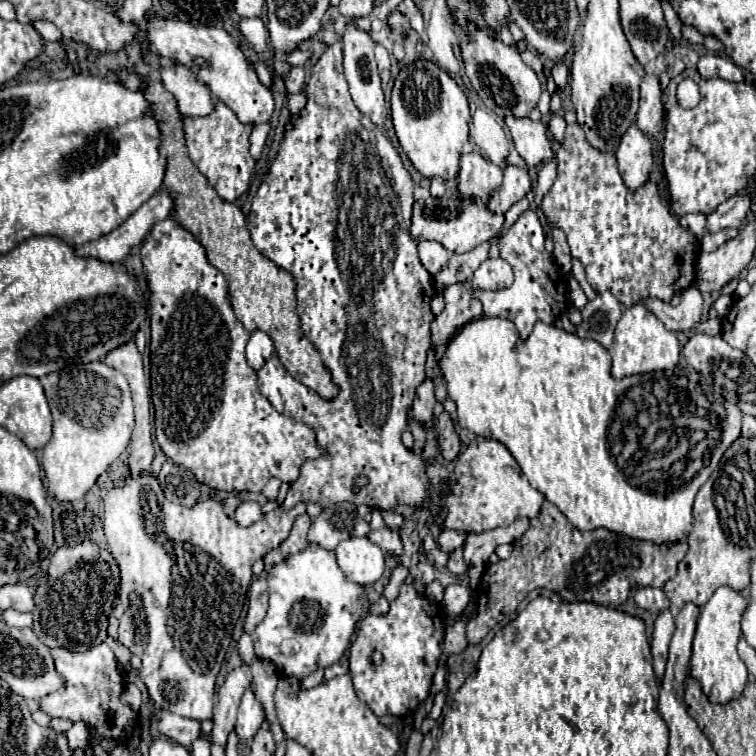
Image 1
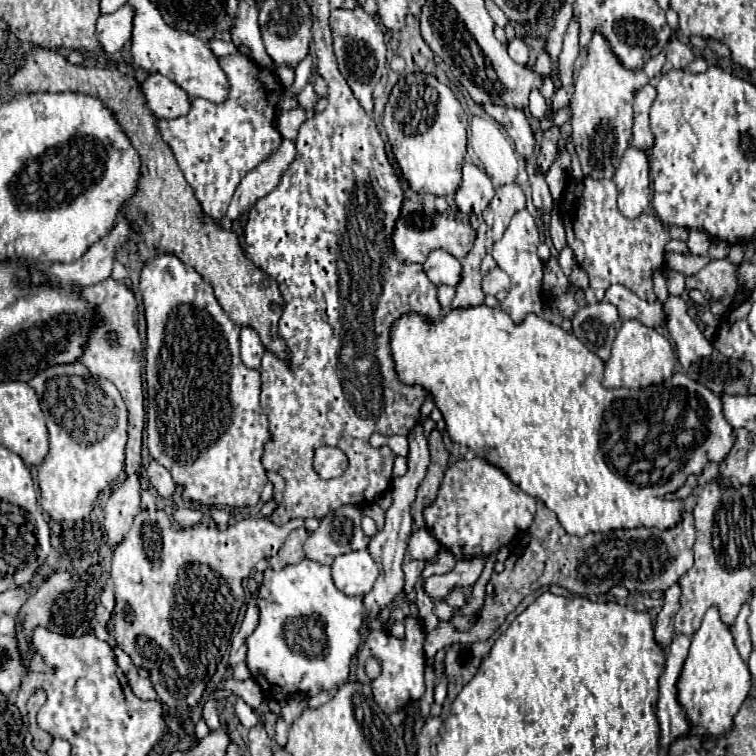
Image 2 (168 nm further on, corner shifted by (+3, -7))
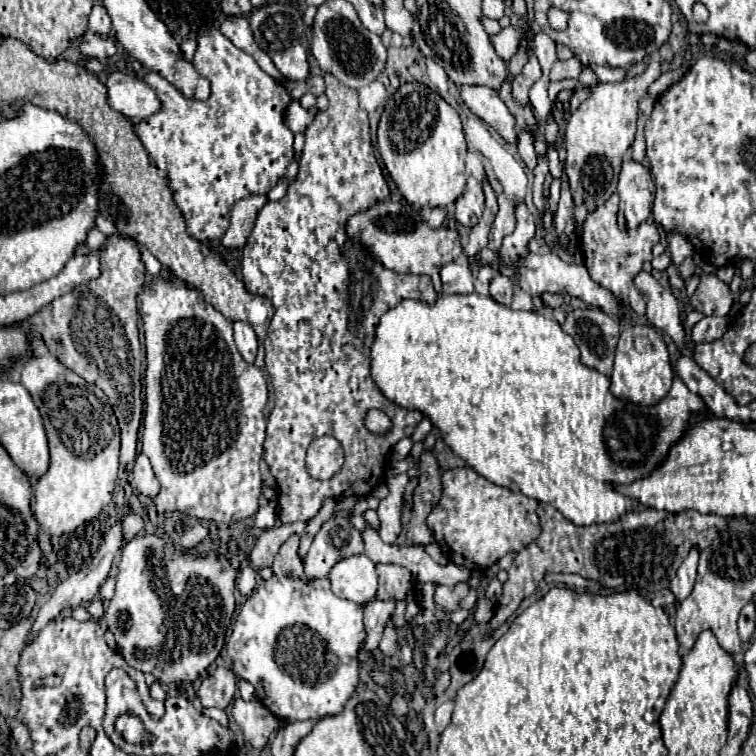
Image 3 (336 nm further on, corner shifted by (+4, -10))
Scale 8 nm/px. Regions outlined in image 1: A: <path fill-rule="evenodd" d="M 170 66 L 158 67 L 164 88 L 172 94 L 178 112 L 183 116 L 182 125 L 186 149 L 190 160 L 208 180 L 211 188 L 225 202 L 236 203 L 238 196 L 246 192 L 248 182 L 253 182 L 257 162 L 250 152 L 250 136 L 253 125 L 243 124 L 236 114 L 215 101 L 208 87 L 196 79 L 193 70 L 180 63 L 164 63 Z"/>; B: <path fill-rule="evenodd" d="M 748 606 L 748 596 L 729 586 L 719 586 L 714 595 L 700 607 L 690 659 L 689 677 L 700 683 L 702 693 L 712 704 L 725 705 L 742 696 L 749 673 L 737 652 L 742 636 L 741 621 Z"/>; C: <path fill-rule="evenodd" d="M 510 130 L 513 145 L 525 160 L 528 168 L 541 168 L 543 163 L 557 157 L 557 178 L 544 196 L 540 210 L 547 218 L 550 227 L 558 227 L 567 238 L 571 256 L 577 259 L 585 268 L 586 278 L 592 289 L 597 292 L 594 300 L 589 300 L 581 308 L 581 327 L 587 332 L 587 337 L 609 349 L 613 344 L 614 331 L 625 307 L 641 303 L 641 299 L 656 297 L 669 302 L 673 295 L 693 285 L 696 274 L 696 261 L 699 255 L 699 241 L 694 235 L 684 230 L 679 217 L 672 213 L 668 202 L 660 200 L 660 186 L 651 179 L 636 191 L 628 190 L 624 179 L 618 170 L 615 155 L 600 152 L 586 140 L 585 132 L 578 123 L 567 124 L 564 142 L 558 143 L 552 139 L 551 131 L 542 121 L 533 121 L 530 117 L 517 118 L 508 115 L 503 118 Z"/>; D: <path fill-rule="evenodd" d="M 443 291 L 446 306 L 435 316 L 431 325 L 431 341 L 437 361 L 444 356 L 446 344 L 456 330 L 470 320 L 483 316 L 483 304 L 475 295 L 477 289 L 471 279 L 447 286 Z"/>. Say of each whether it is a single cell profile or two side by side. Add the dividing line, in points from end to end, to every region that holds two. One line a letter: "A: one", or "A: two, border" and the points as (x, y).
A: two, border (214, 100), (213, 107), (206, 115), (183, 117)
B: one
C: two, border (597, 293), (607, 289), (624, 307)
D: one

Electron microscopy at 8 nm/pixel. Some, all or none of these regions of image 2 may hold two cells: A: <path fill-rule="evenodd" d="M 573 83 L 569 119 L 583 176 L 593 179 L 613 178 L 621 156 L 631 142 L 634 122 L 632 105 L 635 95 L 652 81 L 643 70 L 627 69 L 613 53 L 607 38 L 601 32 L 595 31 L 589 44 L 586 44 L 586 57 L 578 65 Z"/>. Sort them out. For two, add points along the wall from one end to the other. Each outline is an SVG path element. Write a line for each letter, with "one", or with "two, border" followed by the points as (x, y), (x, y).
A: one

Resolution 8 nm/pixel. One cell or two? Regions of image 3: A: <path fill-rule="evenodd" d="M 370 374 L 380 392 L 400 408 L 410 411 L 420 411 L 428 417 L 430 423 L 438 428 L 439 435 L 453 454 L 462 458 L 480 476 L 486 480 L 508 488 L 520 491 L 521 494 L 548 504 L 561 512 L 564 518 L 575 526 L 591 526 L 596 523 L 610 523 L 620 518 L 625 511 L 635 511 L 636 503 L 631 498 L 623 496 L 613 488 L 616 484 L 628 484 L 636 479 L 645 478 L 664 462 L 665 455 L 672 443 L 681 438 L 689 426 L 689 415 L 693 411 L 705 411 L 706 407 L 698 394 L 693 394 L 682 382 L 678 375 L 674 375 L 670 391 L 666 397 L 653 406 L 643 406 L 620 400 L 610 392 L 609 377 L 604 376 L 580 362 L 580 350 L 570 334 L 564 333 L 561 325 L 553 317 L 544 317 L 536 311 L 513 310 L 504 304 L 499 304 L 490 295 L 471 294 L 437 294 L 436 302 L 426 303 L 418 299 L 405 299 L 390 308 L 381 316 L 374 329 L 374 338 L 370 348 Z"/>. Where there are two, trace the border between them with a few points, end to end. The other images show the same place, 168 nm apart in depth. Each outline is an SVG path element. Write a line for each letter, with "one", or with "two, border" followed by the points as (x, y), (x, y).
A: one

